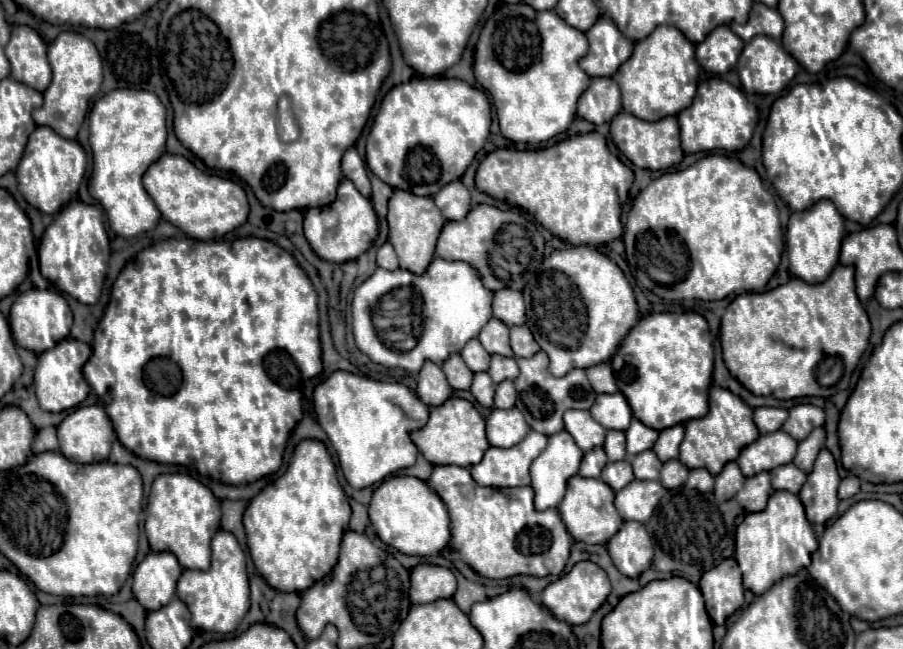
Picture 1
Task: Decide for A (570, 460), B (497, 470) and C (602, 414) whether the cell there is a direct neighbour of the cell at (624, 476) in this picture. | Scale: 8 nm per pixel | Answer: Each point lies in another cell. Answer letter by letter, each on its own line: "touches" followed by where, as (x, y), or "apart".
A: apart
B: apart
C: apart

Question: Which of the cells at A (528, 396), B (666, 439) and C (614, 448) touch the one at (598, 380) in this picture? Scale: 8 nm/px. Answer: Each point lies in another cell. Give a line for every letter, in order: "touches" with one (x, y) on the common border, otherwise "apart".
A: touches (589, 382)
B: apart
C: apart

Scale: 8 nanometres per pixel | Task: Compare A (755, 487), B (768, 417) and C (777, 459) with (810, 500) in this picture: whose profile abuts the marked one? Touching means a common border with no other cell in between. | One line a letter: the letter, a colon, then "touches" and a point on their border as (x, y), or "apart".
A: apart
B: apart
C: apart

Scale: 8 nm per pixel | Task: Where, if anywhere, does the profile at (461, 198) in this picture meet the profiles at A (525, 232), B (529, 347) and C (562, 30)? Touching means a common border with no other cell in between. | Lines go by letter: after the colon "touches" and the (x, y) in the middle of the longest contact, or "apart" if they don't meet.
A: touches (461, 218)
B: apart
C: apart

